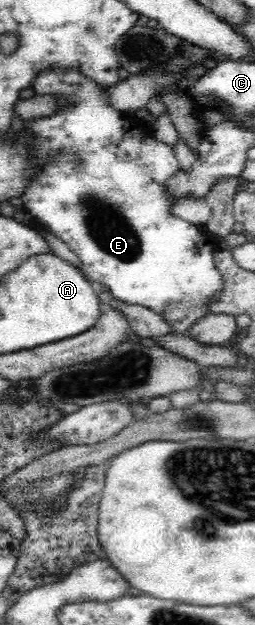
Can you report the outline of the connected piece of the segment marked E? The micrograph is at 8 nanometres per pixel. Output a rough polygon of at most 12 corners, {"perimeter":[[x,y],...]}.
{"perimeter":[[73,68],[29,86],[23,216],[176,334],[224,288],[173,149]]}

